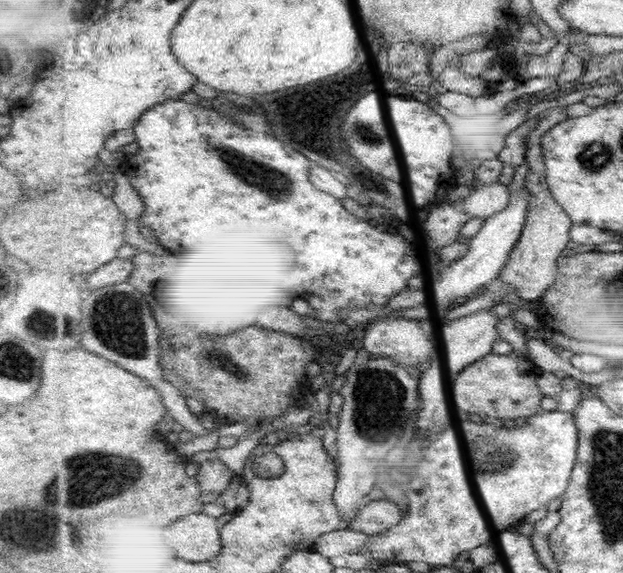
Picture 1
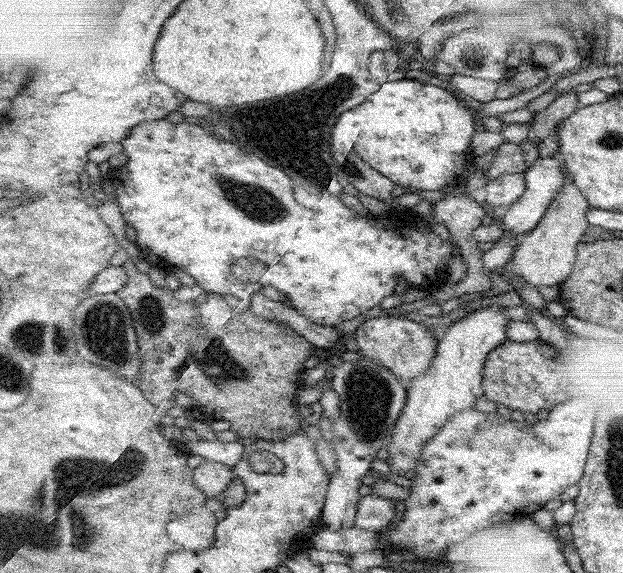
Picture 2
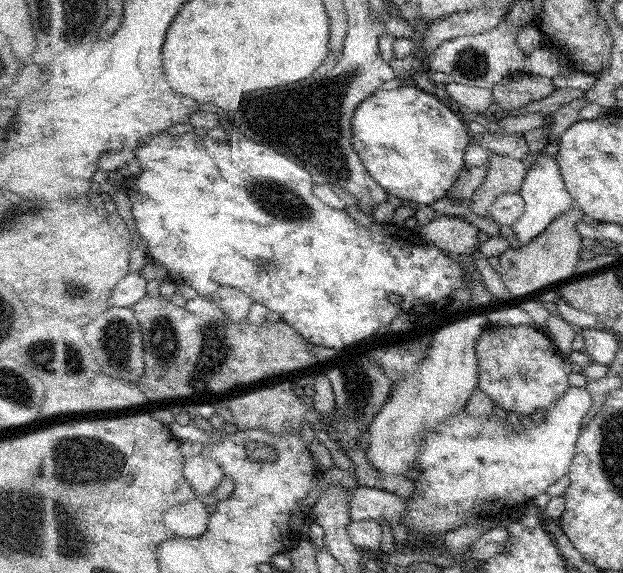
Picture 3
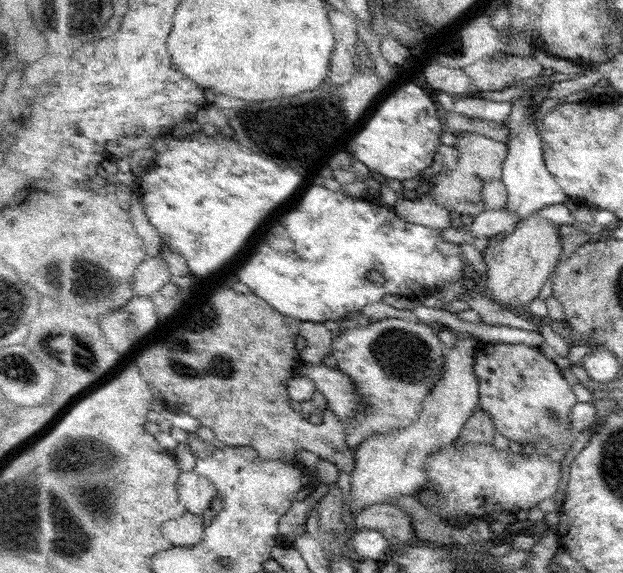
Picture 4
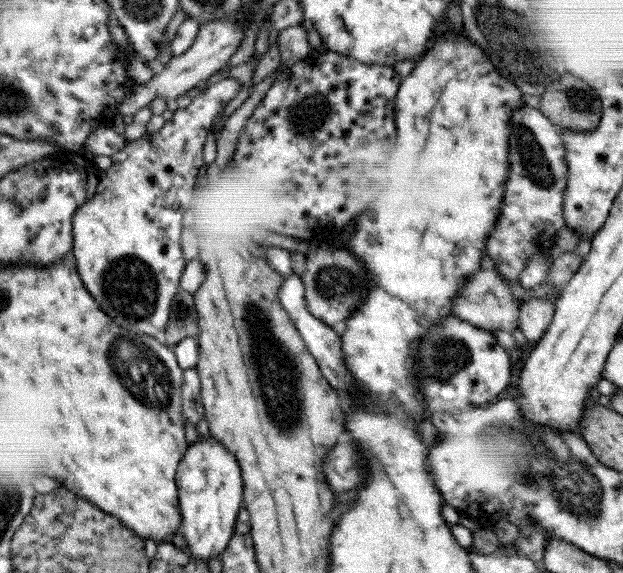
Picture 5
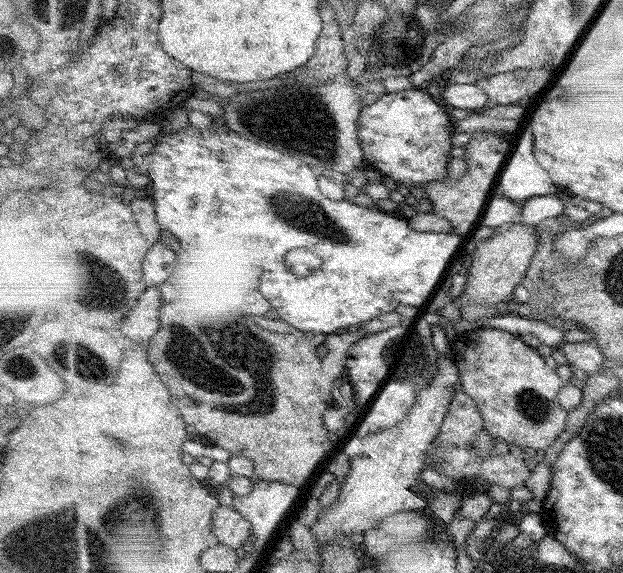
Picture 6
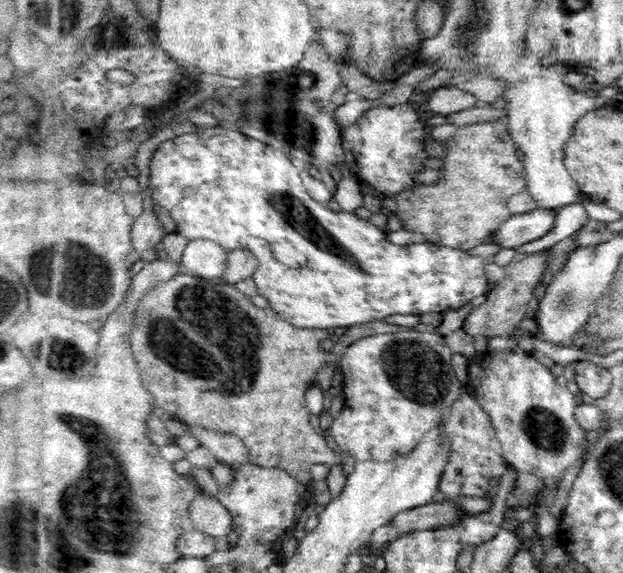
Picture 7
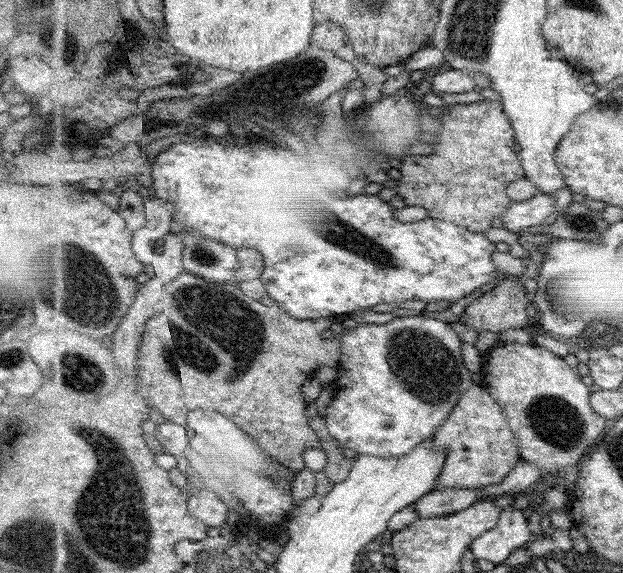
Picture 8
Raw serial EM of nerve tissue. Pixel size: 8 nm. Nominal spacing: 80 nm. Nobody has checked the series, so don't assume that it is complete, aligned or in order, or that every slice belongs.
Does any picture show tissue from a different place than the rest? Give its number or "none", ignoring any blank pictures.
5

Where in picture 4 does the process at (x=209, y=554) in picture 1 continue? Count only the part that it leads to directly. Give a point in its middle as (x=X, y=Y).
(x=190, y=529)

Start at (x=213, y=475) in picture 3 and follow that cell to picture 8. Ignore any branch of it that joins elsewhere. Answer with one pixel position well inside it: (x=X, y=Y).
(x=204, y=504)

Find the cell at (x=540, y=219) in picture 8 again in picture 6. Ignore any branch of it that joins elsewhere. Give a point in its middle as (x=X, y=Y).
(x=496, y=213)

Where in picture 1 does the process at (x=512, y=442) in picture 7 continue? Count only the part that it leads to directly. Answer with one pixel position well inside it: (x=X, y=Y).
(x=505, y=387)

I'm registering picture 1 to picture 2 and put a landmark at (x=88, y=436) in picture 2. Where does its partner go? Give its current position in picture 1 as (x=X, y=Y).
(x=101, y=424)

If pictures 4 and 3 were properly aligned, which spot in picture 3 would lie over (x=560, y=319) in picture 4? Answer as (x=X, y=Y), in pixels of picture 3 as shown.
(x=563, y=301)

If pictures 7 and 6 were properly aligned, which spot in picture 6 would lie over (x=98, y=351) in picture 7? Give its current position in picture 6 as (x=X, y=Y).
(x=124, y=366)

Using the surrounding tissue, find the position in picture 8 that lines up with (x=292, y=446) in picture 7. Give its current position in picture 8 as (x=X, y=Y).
(x=286, y=434)

